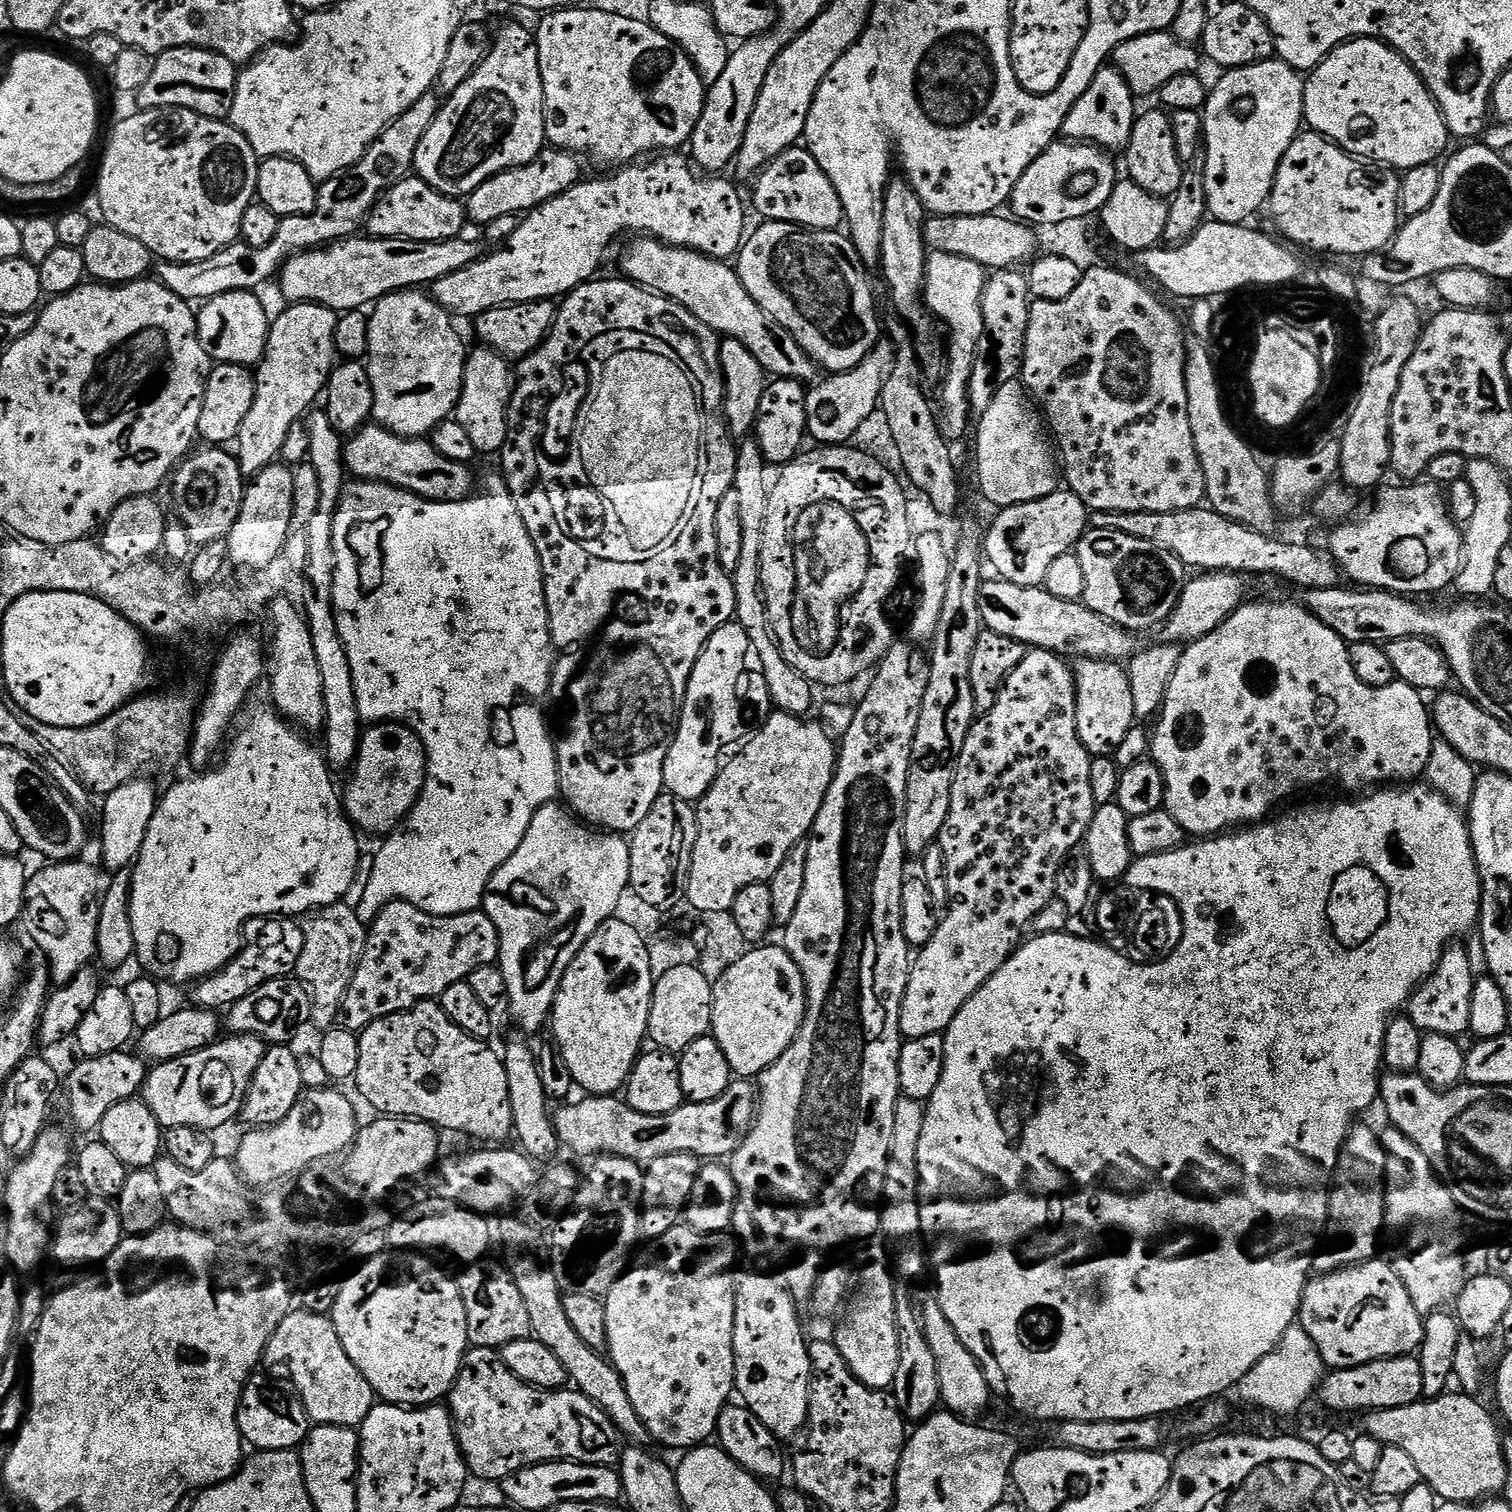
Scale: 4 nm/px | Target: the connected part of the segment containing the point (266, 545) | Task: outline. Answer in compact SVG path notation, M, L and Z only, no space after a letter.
M283 462L266 466L257 476L251 477L244 489L242 510L238 522L226 537L228 542L228 560L231 567L245 568L244 572L258 573L282 556L284 546L293 531L294 517L294 478L293 469Z

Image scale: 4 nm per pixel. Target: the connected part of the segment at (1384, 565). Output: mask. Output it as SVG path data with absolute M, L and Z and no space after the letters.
M1431 482L1405 484L1408 484L1405 488L1381 487L1375 493L1376 505L1361 520L1353 518L1331 529L1332 537L1326 548L1336 559L1341 573L1353 580L1353 585L1424 598L1427 592L1440 592L1455 585L1456 575L1464 561L1464 534L1461 525L1452 519L1449 501L1445 493L1444 496L1440 493L1443 492L1441 485Z

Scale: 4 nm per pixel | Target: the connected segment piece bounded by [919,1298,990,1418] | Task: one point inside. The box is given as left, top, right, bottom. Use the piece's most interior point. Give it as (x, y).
(964, 1391)

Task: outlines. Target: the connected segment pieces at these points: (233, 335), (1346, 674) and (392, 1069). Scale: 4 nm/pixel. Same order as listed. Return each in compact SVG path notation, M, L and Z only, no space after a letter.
M255 291L227 292L205 300L196 312L196 333L206 350L209 361L216 364L243 364L255 366L260 363L266 350L270 315L264 309Z
M1245 602L1210 634L1200 640L1193 640L1183 649L1177 669L1169 680L1165 690L1163 704L1158 711L1156 729L1150 732L1150 759L1157 764L1164 776L1163 811L1169 812L1184 828L1185 833L1196 838L1211 838L1229 831L1230 826L1251 826L1263 821L1267 812L1272 812L1283 800L1291 798L1303 788L1316 788L1319 784L1333 784L1336 788L1345 788L1345 793L1360 794L1389 782L1412 782L1424 776L1430 762L1430 750L1434 739L1434 725L1429 705L1424 705L1421 689L1401 684L1375 688L1366 686L1366 682L1354 674L1350 666L1347 647L1338 645L1338 638L1330 626L1326 626L1313 612L1309 612L1303 603L1296 604L1251 604Z
M425 1002L415 1004L414 1007L408 1008L404 1012L398 1014L390 1014L386 1018L382 1018L378 1022L374 1022L370 1027L359 1033L360 1053L358 1054L358 1070L354 1077L354 1085L358 1091L364 1095L364 1100L372 1108L377 1108L377 1113L385 1116L408 1116L411 1120L425 1120L428 1124L436 1125L437 1129L445 1130L449 1128L452 1132L465 1132L468 1136L473 1136L476 1140L484 1140L485 1145L496 1146L507 1136L513 1135L512 1127L512 1111L510 1110L510 1102L508 1101L508 1087L506 1086L506 1066L504 1065L504 1057L499 1051L496 1052L491 1047L491 1043L474 1038L470 1034L466 1034L466 1030L462 1030L458 1026L454 1026L454 1022L450 1022L450 1018L446 1018L446 1014L441 1010L439 1003Z

